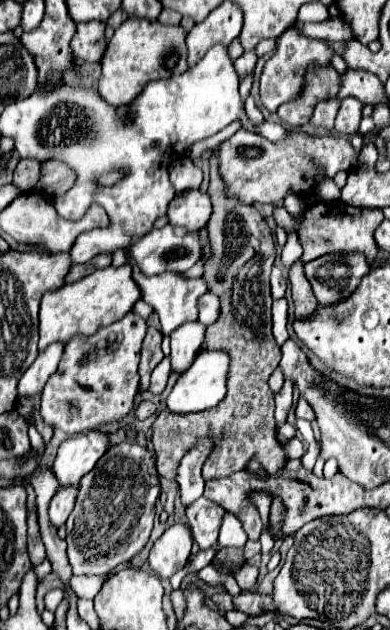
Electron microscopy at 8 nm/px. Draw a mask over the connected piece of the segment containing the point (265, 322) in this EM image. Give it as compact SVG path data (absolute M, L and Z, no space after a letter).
M219 152L211 154L209 164L211 164L209 196L213 200L213 216L207 224L207 232L209 232L213 256L205 264L203 278L207 280L207 284L211 284L209 290L215 292L221 300L221 316L215 324L207 326L205 344L209 350L223 350L231 356L231 368L229 368L229 378L227 378L227 396L223 398L223 402L217 408L197 412L197 414L173 414L167 408L163 412L159 412L159 416L153 424L153 436L151 436L151 444L157 454L155 464L157 464L159 476L173 480L175 468L179 466L183 452L187 452L187 448L191 448L191 444L195 444L195 440L199 440L199 436L209 434L209 436L219 438L219 444L217 444L215 452L211 452L211 456L207 458L207 464L203 468L205 480L231 476L233 472L243 470L251 456L259 456L259 460L263 460L263 466L267 468L267 472L271 472L271 476L277 476L287 466L287 460L289 460L285 450L279 448L279 444L275 444L275 428L277 428L277 422L273 416L275 394L271 392L271 388L267 384L271 372L279 366L279 360L281 360L281 350L275 344L273 334L271 334L271 290L269 290L269 274L271 274L271 266L277 256L277 248L273 242L271 228L265 224L261 214L253 206L243 204L239 198L227 194L227 186L219 174Z

